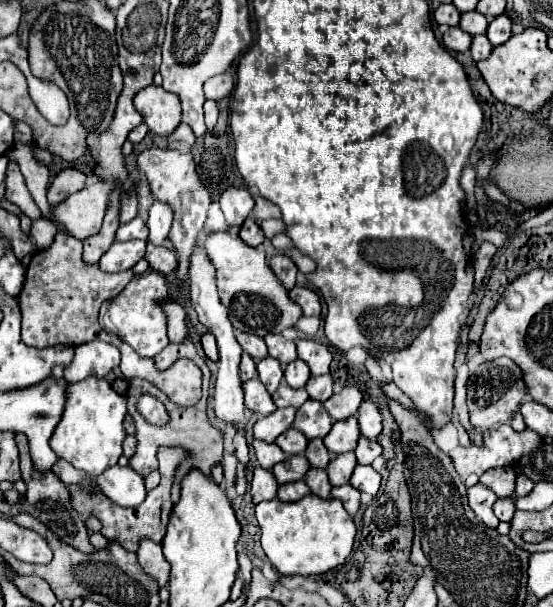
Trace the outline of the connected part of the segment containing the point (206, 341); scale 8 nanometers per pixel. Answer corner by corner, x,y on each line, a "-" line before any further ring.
204,333
202,335
202,349
204,349
204,355
210,361
218,361
218,347
216,347
214,335
210,335
210,333

